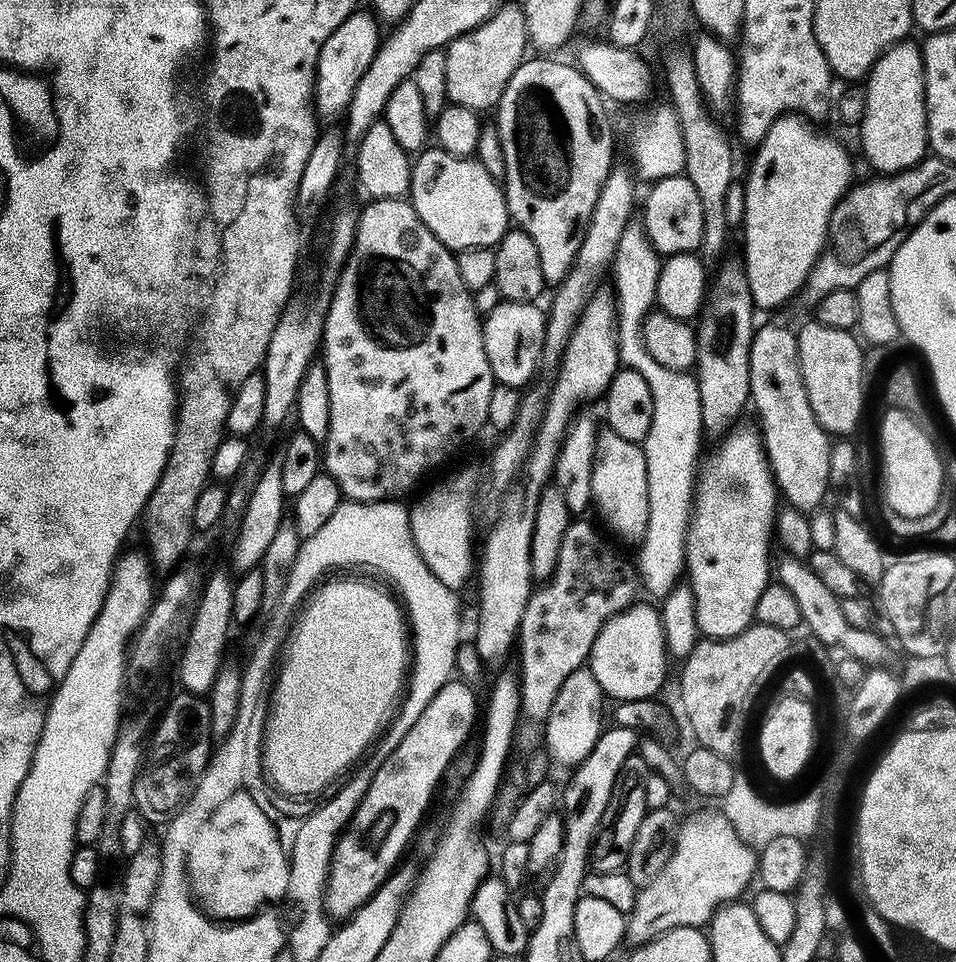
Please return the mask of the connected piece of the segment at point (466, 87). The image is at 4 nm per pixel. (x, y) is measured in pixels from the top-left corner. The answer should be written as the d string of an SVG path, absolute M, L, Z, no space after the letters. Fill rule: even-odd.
M501 3L489 20L462 33L443 49L444 92L449 96L447 99L458 106L466 106L477 114L483 114L487 108L495 109L514 70L525 59L524 44L526 48L528 43L523 7L519 3Z

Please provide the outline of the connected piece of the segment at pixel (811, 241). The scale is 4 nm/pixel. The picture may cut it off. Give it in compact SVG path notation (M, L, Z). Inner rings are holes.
M785 114L773 122L755 149L756 157L744 184L744 232L752 236L748 240L752 249L743 253L742 259L744 273L750 282L752 303L757 309L776 308L803 289L810 270L824 251L830 214L854 180L847 150L838 141L815 132L804 120L807 119L796 114Z

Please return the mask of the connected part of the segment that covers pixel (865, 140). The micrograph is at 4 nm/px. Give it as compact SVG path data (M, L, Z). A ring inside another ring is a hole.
M901 42L894 44L892 47L884 51L883 54L877 58L875 64L872 65L870 71L867 73L866 81L868 80L868 88L863 89L864 94L864 118L858 125L860 131L860 144L864 147L864 156L877 169L880 174L891 174L893 172L901 172L907 168L912 168L919 160L925 159L926 153L929 151L928 146L928 103L924 100L924 53L919 43Z

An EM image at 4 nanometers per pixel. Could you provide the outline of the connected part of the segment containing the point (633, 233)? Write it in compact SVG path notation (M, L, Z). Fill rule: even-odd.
M633 222L626 226L622 238L618 242L616 258L612 262L611 275L616 275L616 301L618 309L618 339L620 341L620 363L625 368L632 368L650 386L650 394L654 394L654 422L650 422L650 434L646 434L644 443L644 457L646 458L646 474L648 475L648 525L642 543L639 545L640 564L638 563L638 576L642 581L642 588L652 596L663 598L677 587L682 576L684 563L684 538L687 535L688 517L692 507L694 495L694 481L698 475L698 461L701 459L700 436L704 432L702 422L702 406L696 385L695 375L688 372L667 372L646 350L642 339L642 325L645 323L644 315L648 307L653 307L656 298L656 279L660 273L661 257L652 244L649 243L643 227Z

